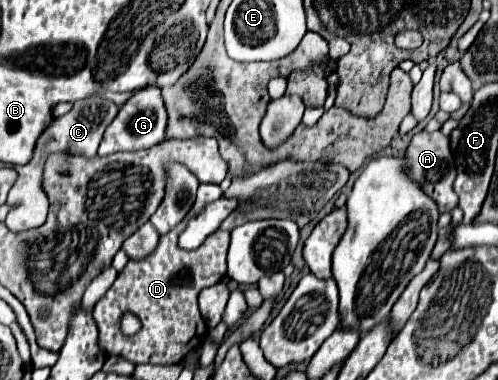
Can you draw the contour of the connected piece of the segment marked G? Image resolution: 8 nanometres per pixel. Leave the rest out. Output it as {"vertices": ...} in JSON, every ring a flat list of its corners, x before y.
{"vertices":[[147,86,139,92,135,92,119,110,115,120,107,126,103,140,99,144,99,156,123,152,123,150,143,150,159,144,165,140,165,126,167,126,167,112,163,106,161,90,155,86]]}

